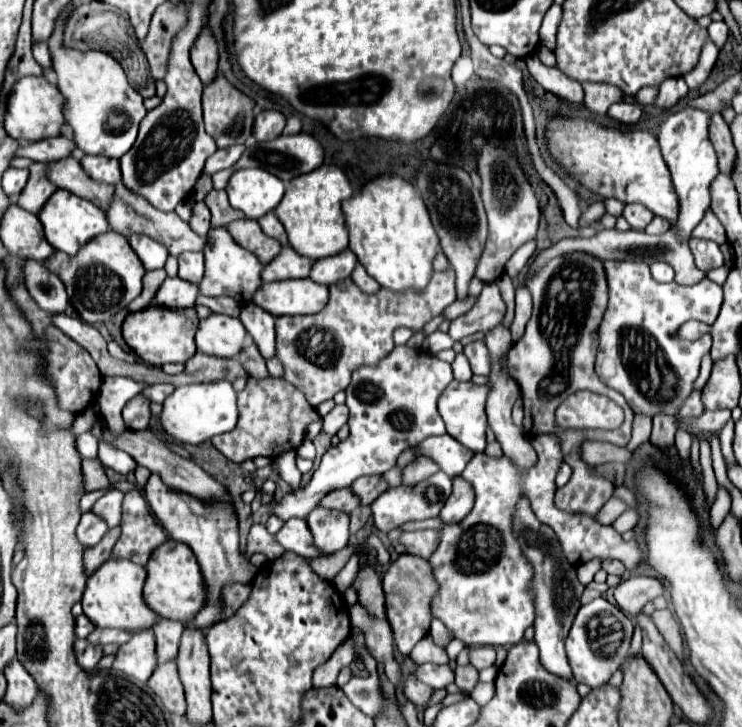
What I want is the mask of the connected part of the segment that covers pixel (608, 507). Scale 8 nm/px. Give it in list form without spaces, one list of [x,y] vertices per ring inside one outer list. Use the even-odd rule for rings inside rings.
[[[611,497],[611,499],[603,505],[603,509],[599,511],[597,521],[603,523],[603,525],[611,525],[611,523],[613,523],[625,509],[627,509],[625,501],[621,501],[619,497]]]

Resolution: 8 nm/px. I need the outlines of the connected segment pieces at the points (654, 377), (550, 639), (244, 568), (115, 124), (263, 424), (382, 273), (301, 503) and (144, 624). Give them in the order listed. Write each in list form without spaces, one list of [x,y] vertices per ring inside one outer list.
[[[609,261],[603,267],[609,285],[609,305],[599,325],[595,373],[607,387],[619,391],[635,413],[643,413],[647,417],[655,417],[659,413],[677,415],[693,391],[701,357],[711,349],[711,335],[703,335],[697,341],[685,341],[673,337],[673,331],[689,319],[711,325],[721,309],[723,291],[707,277],[685,287],[675,281],[657,283],[647,265]]]
[[[521,497],[515,505],[515,515],[513,515],[513,535],[521,545],[521,553],[525,555],[527,563],[533,567],[533,579],[529,583],[529,591],[533,595],[533,605],[535,605],[535,643],[541,651],[541,663],[547,671],[553,675],[559,675],[563,679],[573,679],[565,655],[565,639],[571,629],[571,623],[577,615],[577,609],[581,607],[581,593],[583,585],[577,579],[577,571],[567,571],[569,563],[561,551],[561,545],[557,541],[557,535],[551,527],[543,525],[531,511],[529,501]]]
[[[151,475],[147,485],[145,485],[145,499],[151,507],[151,511],[155,513],[157,521],[163,525],[163,529],[169,533],[171,539],[187,543],[191,547],[191,551],[197,557],[197,563],[201,567],[201,575],[205,581],[205,607],[195,615],[191,627],[199,627],[199,629],[209,629],[211,625],[217,625],[221,621],[225,621],[227,617],[221,615],[223,611],[223,587],[227,583],[249,583],[255,573],[257,567],[245,559],[245,555],[239,551],[239,533],[237,533],[237,519],[235,513],[225,507],[225,505],[217,505],[217,507],[209,507],[203,501],[175,491],[171,487],[167,487],[159,475]]]
[[[69,3],[59,13],[53,35],[47,45],[51,51],[53,69],[57,73],[57,87],[67,99],[65,119],[75,133],[75,143],[89,155],[105,155],[121,159],[137,139],[139,121],[145,117],[143,97],[129,85],[121,63],[105,51],[77,51],[63,45],[63,29],[75,5]]]
[[[249,377],[247,387],[237,395],[237,403],[239,403],[239,421],[235,429],[211,439],[215,449],[235,463],[243,463],[259,455],[275,459],[285,451],[295,451],[303,443],[307,427],[313,421],[319,421],[317,409],[313,409],[307,403],[305,395],[301,395],[301,391],[297,391],[297,387],[293,387],[285,379]]]
[[[379,175],[367,181],[355,197],[343,201],[343,213],[349,227],[349,249],[379,285],[403,291],[407,287],[423,289],[429,283],[433,259],[441,247],[413,183],[399,175]]]
[[[407,345],[395,347],[375,367],[359,367],[347,387],[349,437],[337,447],[329,447],[305,489],[289,493],[271,505],[273,513],[283,521],[291,517],[307,517],[319,501],[341,487],[349,487],[361,475],[383,475],[395,467],[401,451],[419,445],[431,435],[443,435],[445,423],[437,411],[439,393],[453,381],[451,365],[437,359],[429,351]]]
[[[109,559],[105,561],[93,575],[87,579],[87,587],[83,591],[83,611],[85,615],[97,625],[97,627],[115,627],[125,631],[141,631],[155,623],[157,615],[145,605],[143,601],[143,583],[145,583],[147,571],[145,567],[129,561],[129,559]]]

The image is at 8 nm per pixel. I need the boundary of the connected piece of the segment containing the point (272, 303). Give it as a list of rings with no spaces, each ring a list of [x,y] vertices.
[[[287,279],[261,285],[253,301],[271,315],[311,315],[327,305],[329,291],[313,279]]]

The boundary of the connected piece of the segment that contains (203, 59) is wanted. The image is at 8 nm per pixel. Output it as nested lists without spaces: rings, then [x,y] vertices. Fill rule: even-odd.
[[[205,21],[201,35],[195,39],[195,43],[191,47],[191,63],[205,85],[211,83],[213,77],[217,75],[217,61],[219,61],[217,41],[215,41],[215,35]]]

